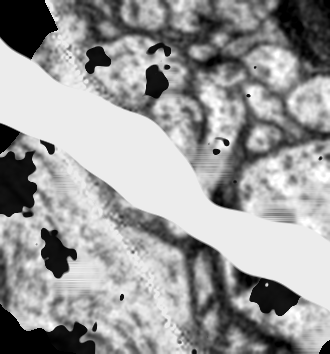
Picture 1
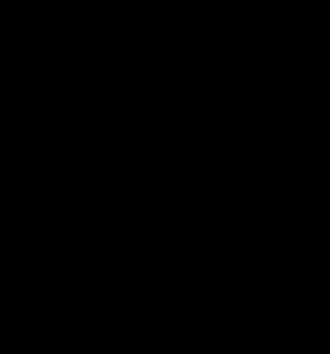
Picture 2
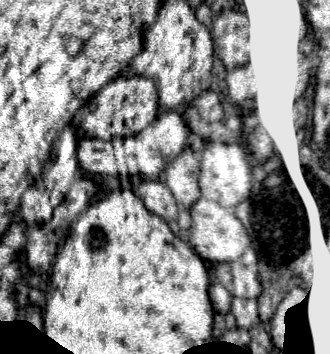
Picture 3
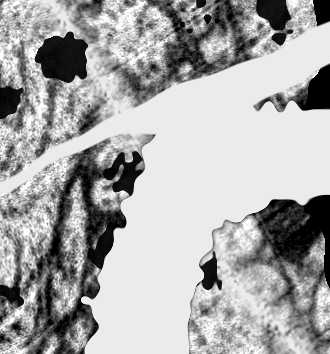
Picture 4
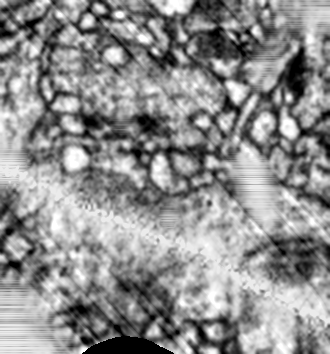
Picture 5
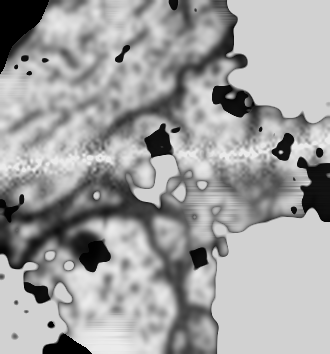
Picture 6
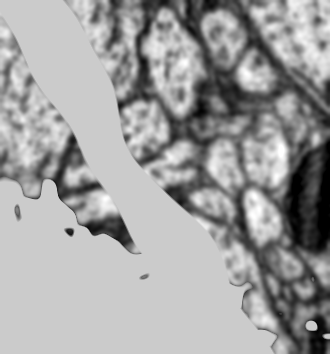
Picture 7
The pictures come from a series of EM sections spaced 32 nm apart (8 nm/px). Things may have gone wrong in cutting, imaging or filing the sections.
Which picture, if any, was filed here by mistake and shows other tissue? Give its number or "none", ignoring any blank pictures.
5

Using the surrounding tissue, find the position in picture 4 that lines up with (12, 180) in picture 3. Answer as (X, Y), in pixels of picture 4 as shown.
(34, 259)

